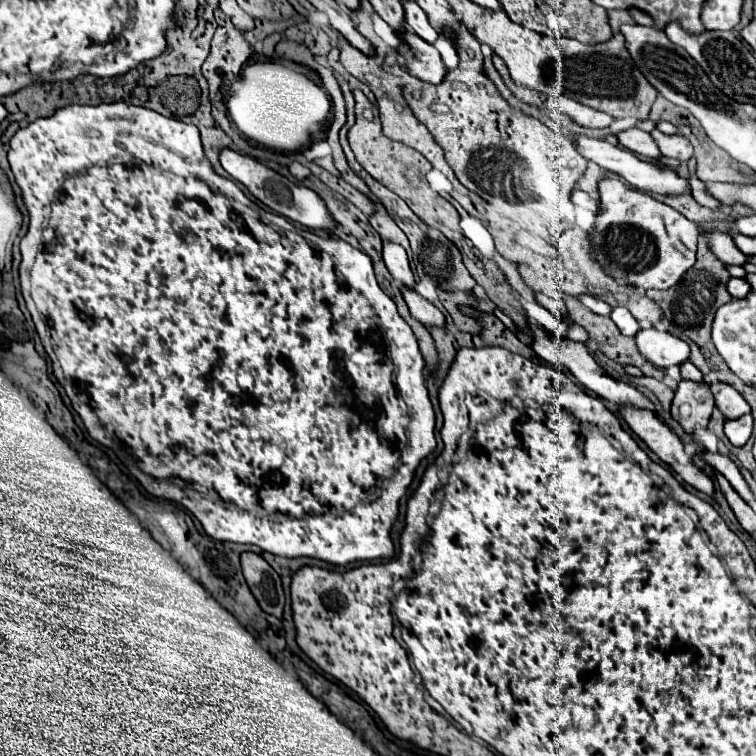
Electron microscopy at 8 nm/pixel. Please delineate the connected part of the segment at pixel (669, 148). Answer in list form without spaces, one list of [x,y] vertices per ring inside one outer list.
[[[653,130],[651,136],[657,142],[657,146],[659,146],[663,156],[675,158],[679,162],[687,162],[687,160],[693,158],[693,146],[685,136],[681,136],[681,134],[667,136],[667,134],[661,134],[659,130]]]

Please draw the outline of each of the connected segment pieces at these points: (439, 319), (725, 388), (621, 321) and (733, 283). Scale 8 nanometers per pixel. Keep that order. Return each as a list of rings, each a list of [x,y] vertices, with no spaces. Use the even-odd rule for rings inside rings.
[[[401,288],[401,290],[405,296],[405,302],[409,306],[409,312],[417,322],[421,322],[427,328],[429,326],[445,326],[445,316],[433,304],[429,304],[425,298],[421,298],[415,290],[407,290],[407,288]]]
[[[715,382],[715,384],[711,384],[711,392],[715,396],[715,406],[721,410],[721,414],[725,418],[735,420],[735,418],[749,414],[749,404],[733,386],[729,386],[725,382]]]
[[[613,308],[611,310],[611,320],[617,324],[621,334],[625,334],[625,336],[635,336],[637,330],[639,330],[637,320],[631,316],[631,312],[627,308]]]
[[[729,278],[727,288],[733,298],[745,298],[745,294],[749,294],[749,290],[751,290],[747,280],[743,280],[743,278]]]

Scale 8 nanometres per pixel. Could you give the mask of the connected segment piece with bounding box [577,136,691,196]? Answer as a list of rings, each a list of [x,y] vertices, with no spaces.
[[[577,136],[577,148],[581,150],[581,154],[587,160],[593,160],[595,164],[599,164],[601,168],[619,174],[621,178],[625,178],[631,186],[635,186],[637,190],[645,190],[645,192],[655,192],[655,194],[663,194],[663,196],[679,196],[679,194],[691,194],[691,186],[689,180],[683,178],[675,168],[669,166],[659,166],[647,160],[637,158],[633,152],[619,148],[619,146],[611,146],[605,140],[593,140],[593,138],[585,138],[585,136]]]

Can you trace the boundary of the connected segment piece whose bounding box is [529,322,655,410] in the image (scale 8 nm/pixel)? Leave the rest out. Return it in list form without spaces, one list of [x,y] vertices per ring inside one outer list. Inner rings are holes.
[[[529,322],[529,328],[531,328],[531,332],[533,332],[533,350],[537,352],[537,356],[543,358],[543,360],[547,360],[547,362],[551,362],[551,364],[557,364],[557,366],[567,368],[585,388],[593,390],[597,396],[601,396],[601,398],[605,398],[605,400],[611,400],[611,402],[615,402],[615,404],[633,404],[633,406],[637,406],[637,408],[655,410],[655,406],[651,404],[651,400],[645,398],[639,390],[635,390],[633,386],[621,382],[621,380],[611,378],[611,376],[593,360],[593,356],[587,352],[587,348],[585,348],[583,344],[579,344],[579,342],[575,342],[575,340],[569,340],[569,338],[567,338],[567,340],[557,340],[557,338],[553,338],[553,336],[547,334],[547,332],[543,332],[541,328],[537,328],[537,326],[531,324],[531,322]]]

